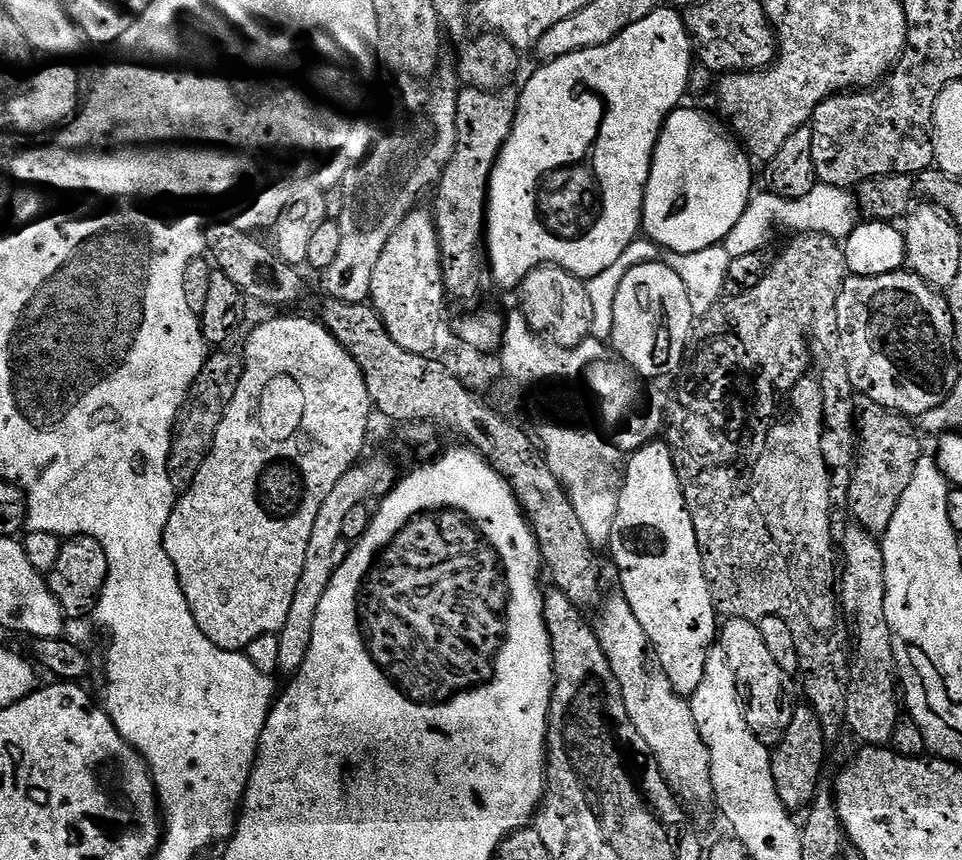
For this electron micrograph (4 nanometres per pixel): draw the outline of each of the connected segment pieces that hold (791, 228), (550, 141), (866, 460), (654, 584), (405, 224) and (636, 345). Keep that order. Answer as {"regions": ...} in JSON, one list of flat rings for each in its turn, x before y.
{"regions":[[[816,183,814,190,806,194,806,198,787,200,775,196,771,190,757,191,748,201,746,210,738,222,734,222,734,230,726,234,722,241,723,248,732,258,742,258,742,254,764,252,771,242,772,235,781,228,787,234,803,234,817,232,830,236,833,240,843,241,856,229,858,223,858,200,849,189]],[[661,6,655,8,650,15,634,22,626,30,622,30,620,36,616,36,608,44,587,48,574,54,566,54,557,60,549,60,539,65,541,68,529,78,518,92,516,117,514,126,510,130,510,138,500,151,500,157,492,171,492,177,488,183,488,219,486,221,486,264,490,269,490,280,501,284,504,288,519,289,524,279,535,268,544,264,553,264,555,268,566,270,574,274,579,280,591,281,591,276,600,276,608,272,624,256,624,251,632,244,632,239,642,232,644,219,644,195,648,179,652,173,652,155,656,153,656,143,660,137,660,131,664,129,664,123,668,116,681,107,683,98,690,92,690,81,694,71,694,53,692,51,692,39,688,37,688,31,684,25,684,17,675,7]],[[871,402,859,409,858,478,853,479,848,491,848,512,856,515,855,523,867,532,883,534,890,526,922,455,919,438,917,425,899,412,889,412]],[[663,439,652,440,627,457,622,472,619,512,610,542,611,548,612,560,620,575,619,591,626,602,630,602,630,610,634,610,634,618,638,618,642,630,646,630,652,655,662,666,666,678,670,678,674,690,680,696,690,698,698,686,702,686,702,674,706,674,706,658,717,643,718,615,709,584,710,577,703,573,702,554,699,553,694,522,680,485,679,470,671,447]],[[424,206,417,207,402,222,402,226,390,236,386,242,386,250,382,250,382,258,378,258,378,266,374,266,374,282,370,282,372,295,370,303,382,318,390,338,402,346,402,350,410,350,410,354,432,356,436,343,440,340,440,327,444,324,444,259,440,256,440,238,436,229,436,218]],[[663,262,636,264,621,278,620,285,612,296,612,344,616,347,617,354,621,356,619,359,637,376,641,378,668,376,671,372,678,371,693,332,694,317,690,299,687,298,686,286,670,266]]]}

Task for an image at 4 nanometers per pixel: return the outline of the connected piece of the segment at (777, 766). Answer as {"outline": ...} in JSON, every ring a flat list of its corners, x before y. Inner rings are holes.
{"outline":[[811,706,797,707,794,718,790,722,790,730,782,742,771,749,772,773,774,786,778,796,782,798,782,806,786,806,793,814,803,813,812,803,822,783,820,775,824,772,824,755,828,752,829,741,824,734,824,724,815,708]]}

